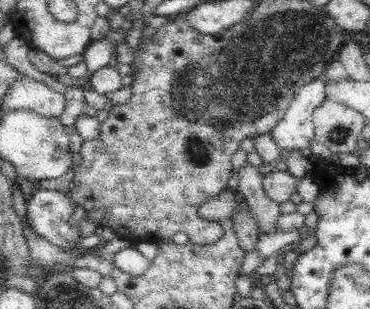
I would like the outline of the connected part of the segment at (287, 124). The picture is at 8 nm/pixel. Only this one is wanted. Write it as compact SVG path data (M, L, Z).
M315 78L305 85L291 102L283 118L275 124L271 136L279 150L310 149L314 138L312 114L326 100L326 79Z

